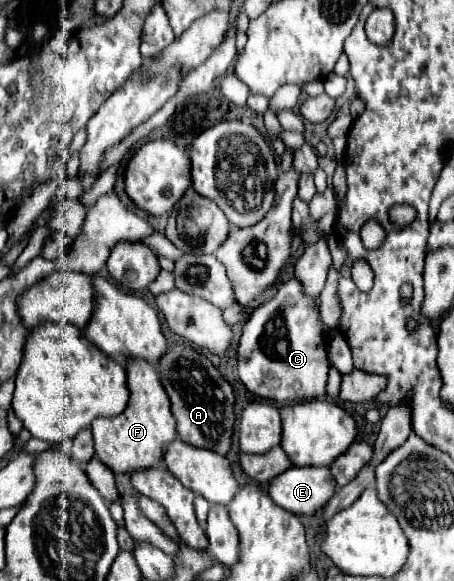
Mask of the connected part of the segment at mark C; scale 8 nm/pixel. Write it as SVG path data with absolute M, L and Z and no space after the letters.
M292 277L278 287L276 295L268 303L254 309L248 323L244 325L244 333L238 343L238 377L252 393L262 399L292 403L300 399L326 397L328 369L330 361L326 351L326 329L320 321L320 301L314 301L310 295L306 295L302 283Z

